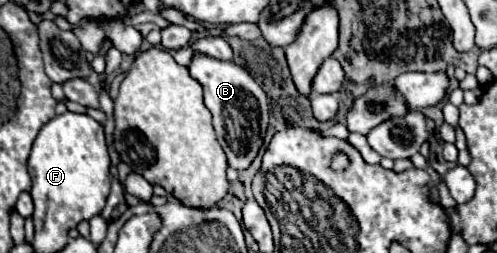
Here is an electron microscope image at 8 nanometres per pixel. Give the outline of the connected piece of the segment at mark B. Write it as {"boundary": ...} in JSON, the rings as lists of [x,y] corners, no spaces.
{"boundary":[[[195,53],[187,69],[191,77],[203,85],[205,107],[213,115],[213,127],[223,151],[227,153],[229,165],[233,169],[247,169],[263,145],[263,135],[267,131],[269,105],[265,91],[255,83],[247,69],[233,61],[219,61],[203,53]]]}

